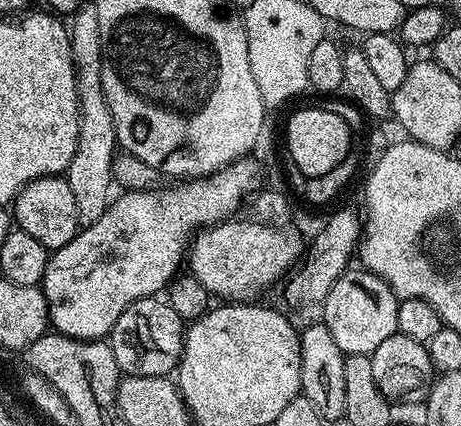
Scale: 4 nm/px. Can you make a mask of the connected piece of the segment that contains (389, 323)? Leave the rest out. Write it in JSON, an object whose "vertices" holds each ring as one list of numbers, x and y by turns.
{"vertices":[[362,267,348,268,333,283,329,295,321,303,323,309,322,324,329,327,333,343,341,347,344,355,348,353,366,353,370,355,385,339,397,331,397,307,400,298,395,296,391,286,377,275]]}

